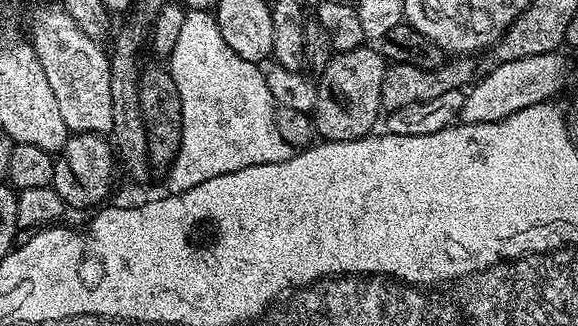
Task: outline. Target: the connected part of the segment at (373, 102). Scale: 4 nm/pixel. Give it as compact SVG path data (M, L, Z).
M363 46L347 52L335 52L330 57L328 66L323 68L317 77L318 93L316 94L316 106L312 113L314 131L323 141L332 140L358 140L361 136L371 135L374 123L379 123L384 109L380 98L380 86L384 86L384 74L388 67L388 61L377 47Z

